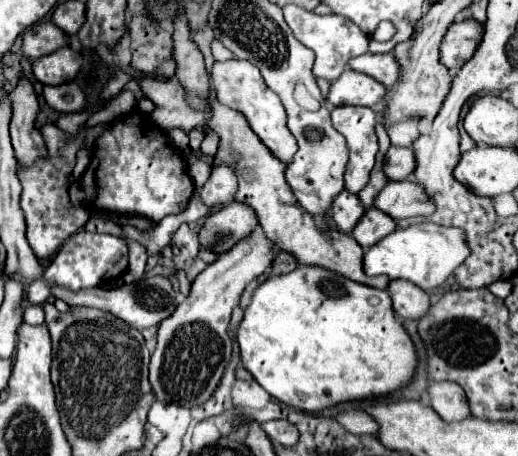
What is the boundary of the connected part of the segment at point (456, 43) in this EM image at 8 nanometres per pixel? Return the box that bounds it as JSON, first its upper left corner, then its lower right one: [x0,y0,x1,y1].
[440,20,484,70]

